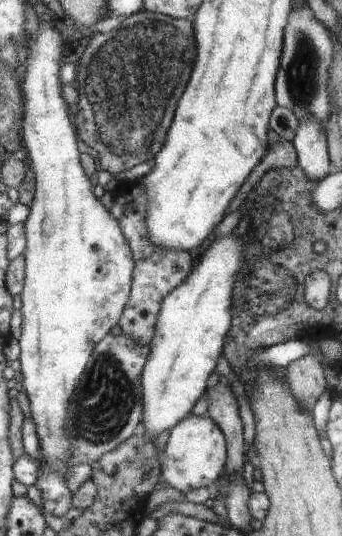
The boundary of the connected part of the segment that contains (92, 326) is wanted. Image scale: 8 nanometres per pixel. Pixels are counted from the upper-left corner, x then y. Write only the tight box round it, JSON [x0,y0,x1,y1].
[18,21,135,517]

